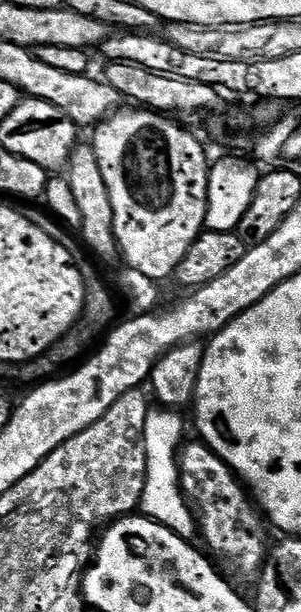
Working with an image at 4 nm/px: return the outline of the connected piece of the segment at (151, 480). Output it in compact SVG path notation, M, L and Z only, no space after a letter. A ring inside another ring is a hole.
M149 408L144 424L146 487L142 491L138 509L143 516L174 531L179 537L192 539L198 533L198 517L174 476L174 470L182 463L181 458L176 457L176 452L180 449L180 440L184 437L184 421L180 416L181 414L175 409Z

